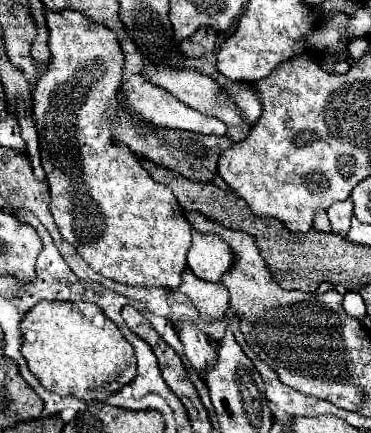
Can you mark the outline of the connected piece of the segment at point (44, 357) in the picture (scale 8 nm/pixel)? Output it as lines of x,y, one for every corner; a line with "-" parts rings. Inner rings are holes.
39,301
31,311
25,313
21,323
23,333
23,355
31,373
53,393
57,395
73,395
83,401
105,401
113,393
117,393
123,385
131,383
137,375
137,359
133,345
125,339
119,327
107,319
99,307
89,301

